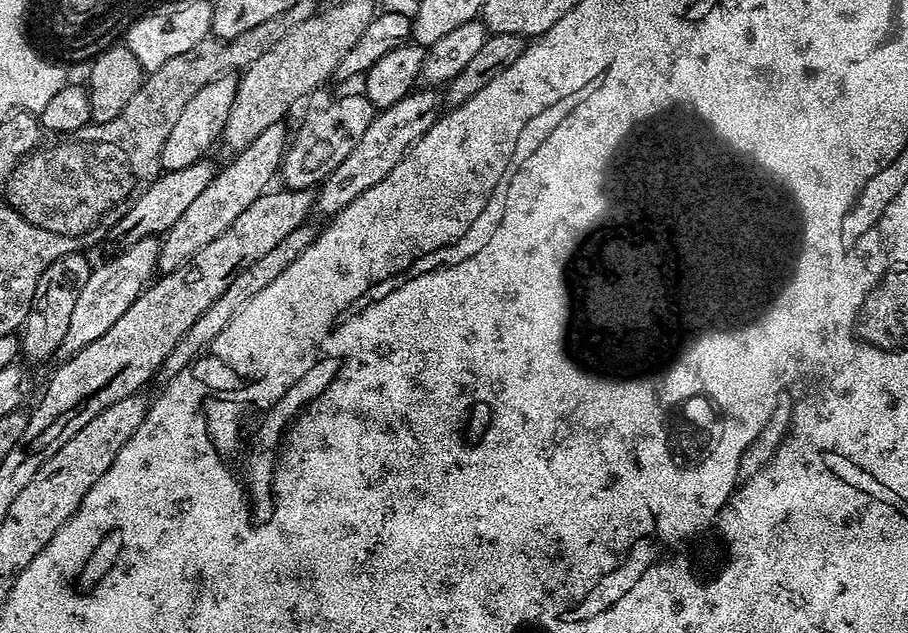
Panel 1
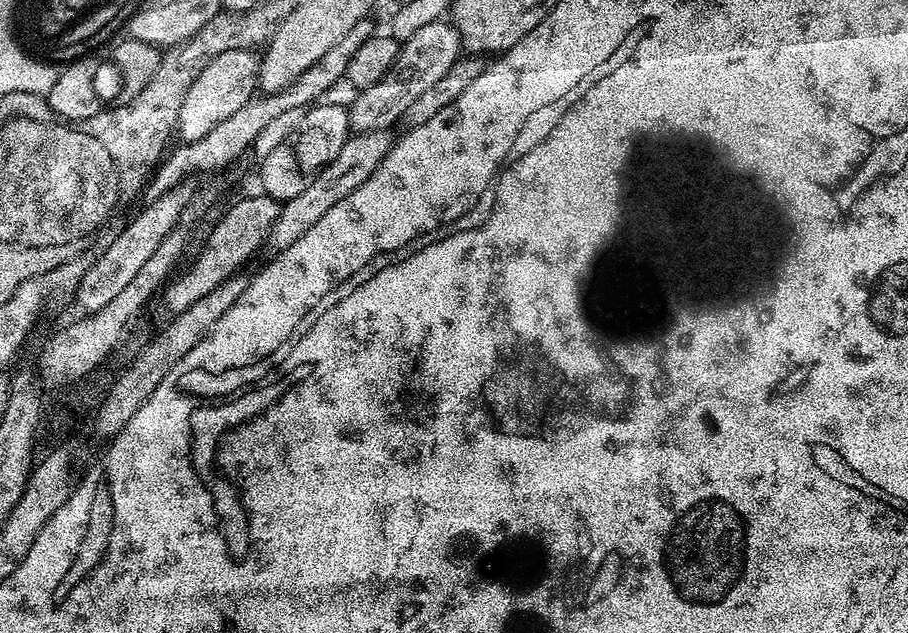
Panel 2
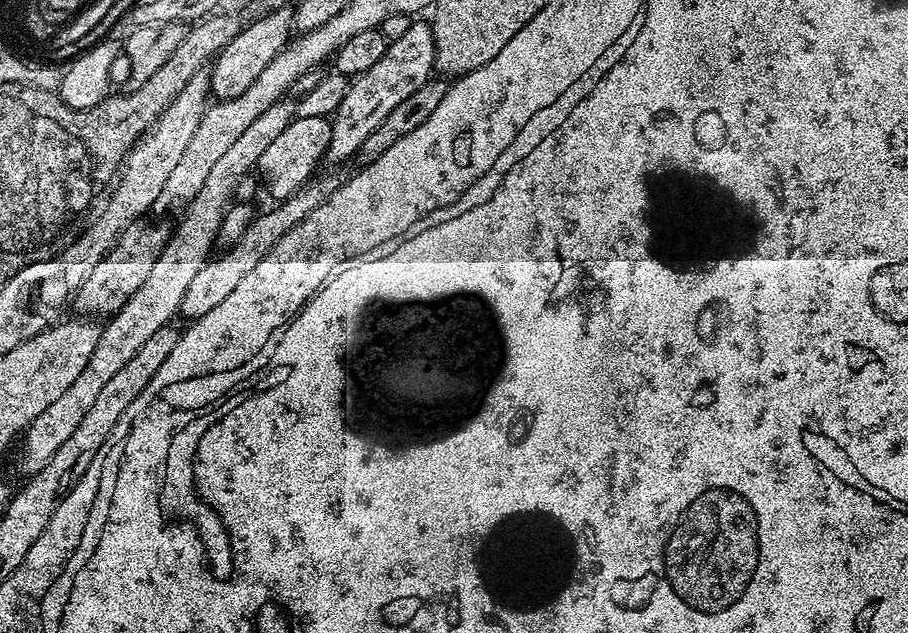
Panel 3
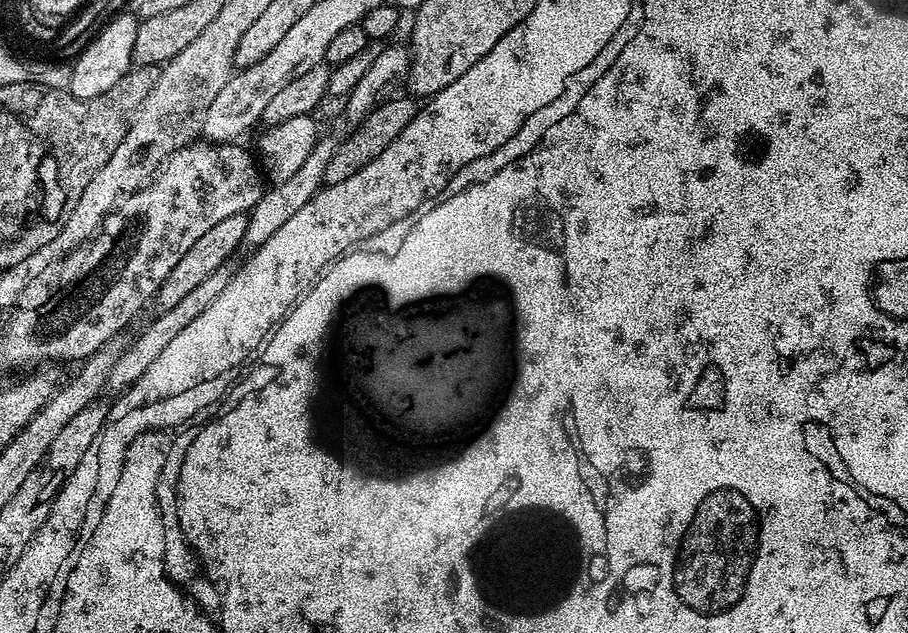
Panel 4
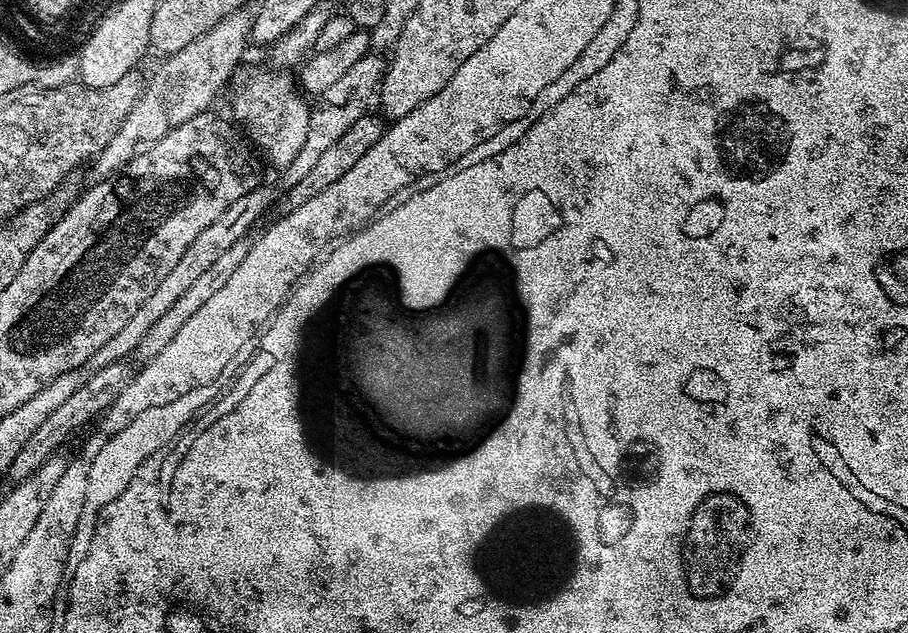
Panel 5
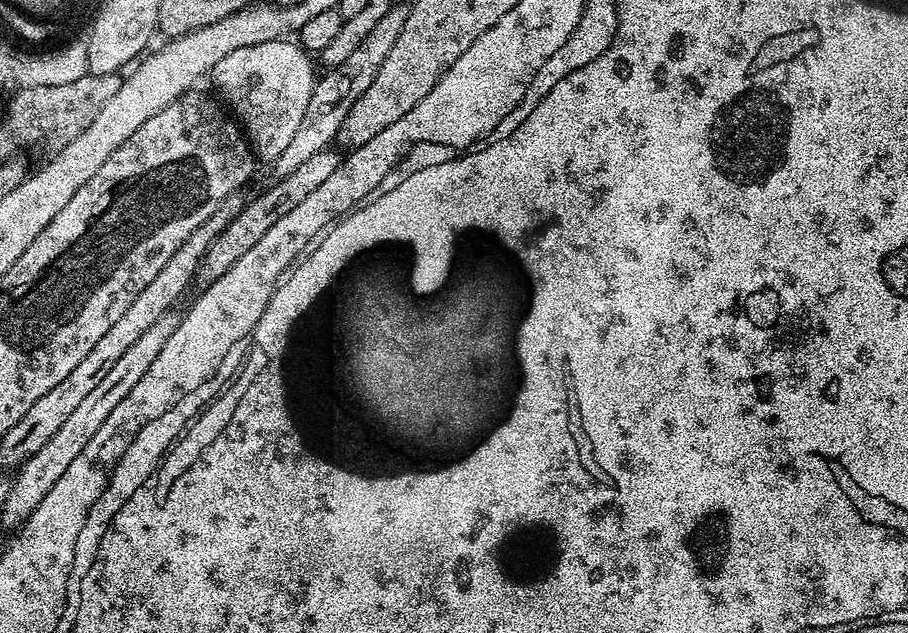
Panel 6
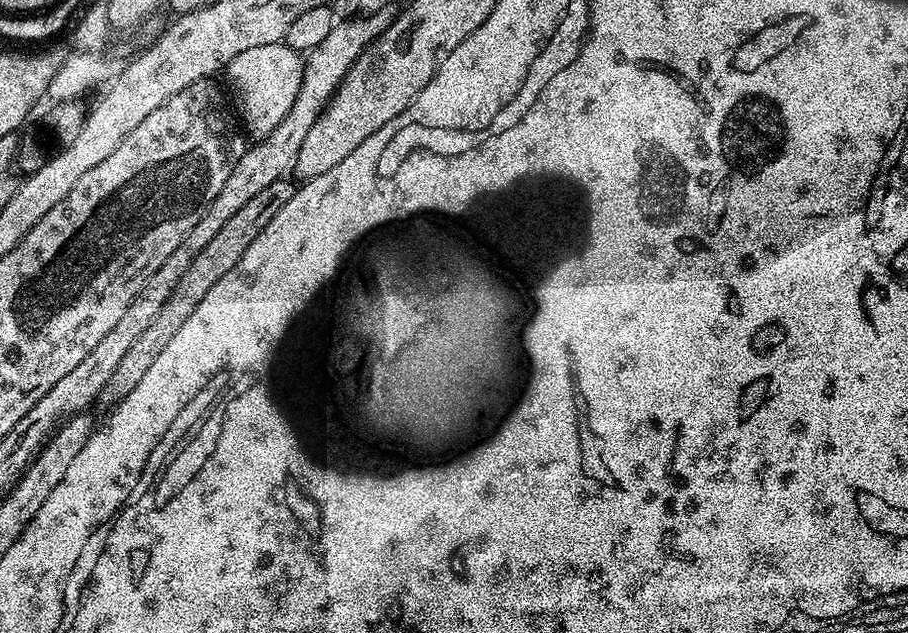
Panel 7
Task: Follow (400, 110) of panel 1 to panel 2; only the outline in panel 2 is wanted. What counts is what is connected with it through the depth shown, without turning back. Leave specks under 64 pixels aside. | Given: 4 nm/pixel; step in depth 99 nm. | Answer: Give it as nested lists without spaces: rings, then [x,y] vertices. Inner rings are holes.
[[[387,131],[357,132],[349,135],[342,150],[338,151],[337,157],[312,177],[312,181],[302,190],[302,194],[297,194],[280,204],[280,213],[272,223],[266,239],[269,253],[281,252],[286,250],[286,246],[298,242],[298,238],[302,238],[302,234],[306,234],[306,230],[310,230],[310,226],[314,226],[314,222],[318,222],[318,218],[322,218],[322,214],[326,214],[326,210],[334,206],[334,202],[342,202],[346,194],[358,190],[358,186],[362,186],[362,182],[366,182],[366,178],[370,178],[370,174],[378,170],[378,166],[391,150],[394,140],[388,136],[390,135]]]

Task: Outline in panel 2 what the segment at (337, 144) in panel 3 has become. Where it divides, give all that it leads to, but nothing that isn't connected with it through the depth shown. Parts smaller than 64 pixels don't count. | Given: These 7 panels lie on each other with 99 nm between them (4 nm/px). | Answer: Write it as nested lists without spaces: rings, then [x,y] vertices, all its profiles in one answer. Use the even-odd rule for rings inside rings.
[[[439,19],[416,30],[407,41],[401,43],[396,60],[387,74],[372,86],[361,89],[352,104],[349,104],[350,130],[357,133],[391,129],[390,126],[399,121],[407,107],[450,70],[461,52],[460,35],[449,21]]]

